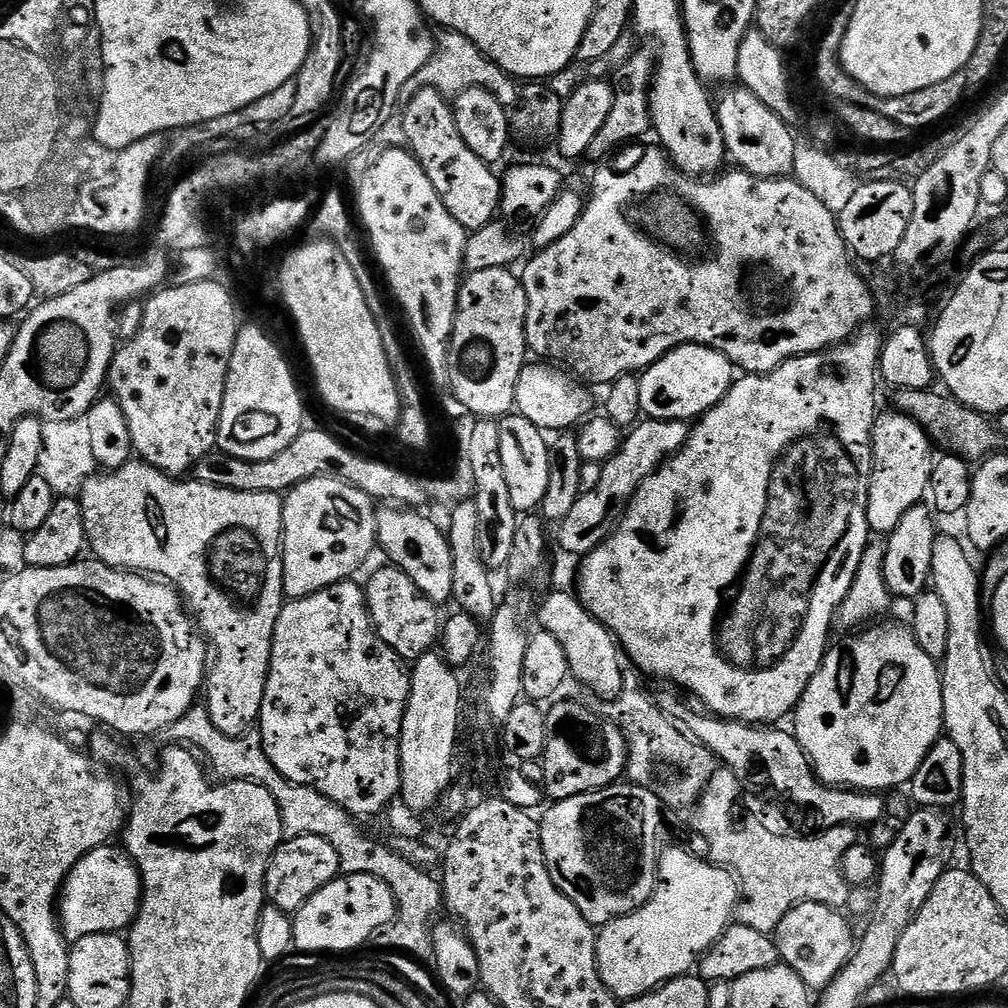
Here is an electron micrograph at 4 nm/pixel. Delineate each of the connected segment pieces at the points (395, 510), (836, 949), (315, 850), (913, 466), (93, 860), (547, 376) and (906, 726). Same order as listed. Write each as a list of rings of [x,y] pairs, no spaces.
[[[396,506],[388,508],[376,517],[376,539],[379,547],[389,556],[391,563],[401,568],[412,581],[438,606],[452,600],[454,590],[454,562],[446,533],[427,520],[416,510],[401,510]]]
[[[799,904],[782,918],[774,939],[780,947],[780,959],[802,978],[809,990],[823,990],[848,964],[854,951],[852,928],[844,921],[843,911],[824,904]]]
[[[294,836],[285,839],[272,860],[268,863],[266,878],[264,879],[264,895],[267,903],[273,908],[289,914],[295,914],[322,886],[326,886],[341,875],[338,850],[326,842],[326,838],[317,836]]]
[[[891,410],[881,411],[876,418],[876,424],[872,427],[872,477],[870,478],[870,490],[868,491],[868,526],[873,533],[887,534],[902,522],[902,514],[921,503],[929,495],[932,482],[932,456],[933,441],[924,431],[917,420],[911,420],[904,412]]]
[[[105,846],[90,850],[90,854],[82,857],[64,879],[58,901],[64,937],[75,942],[90,934],[123,933],[136,920],[141,895],[140,872],[123,847]]]
[[[528,362],[525,363],[522,374],[518,374],[515,411],[534,422],[534,426],[545,433],[560,434],[575,429],[581,421],[593,415],[592,396],[587,390],[589,391],[577,377],[559,366],[548,362]]]
[[[884,624],[881,628],[872,627],[876,626],[868,626],[849,635],[852,637],[842,641],[837,648],[836,645],[829,647],[818,674],[814,674],[810,686],[806,686],[799,704],[794,709],[794,717],[796,716],[794,735],[811,760],[812,767],[816,769],[816,775],[824,783],[862,792],[884,794],[887,793],[887,788],[896,788],[899,784],[907,785],[911,781],[912,775],[918,770],[918,766],[922,766],[926,754],[930,754],[930,750],[936,745],[937,740],[941,739],[944,732],[944,707],[942,706],[942,682],[940,681],[941,669],[938,667],[937,661],[930,659],[926,650],[922,650],[922,646],[918,646],[911,627],[904,625],[903,628],[900,624]]]

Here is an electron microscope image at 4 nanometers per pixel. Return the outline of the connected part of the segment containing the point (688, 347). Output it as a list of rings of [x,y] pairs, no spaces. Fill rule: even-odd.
[[[683,344],[639,373],[642,413],[649,420],[695,421],[709,412],[734,383],[734,365],[718,350],[704,344]]]

